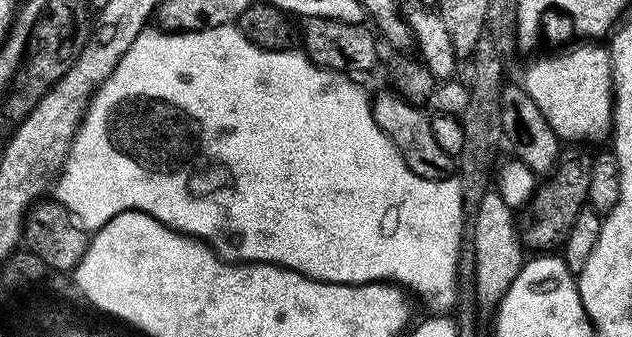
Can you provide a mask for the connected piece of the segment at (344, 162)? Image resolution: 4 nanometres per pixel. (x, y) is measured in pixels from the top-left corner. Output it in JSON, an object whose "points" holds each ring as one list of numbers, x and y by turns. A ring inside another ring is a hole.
{"points":[[236,25,207,27,205,31,169,33,163,29,152,30,145,30,132,42,114,71,92,94,72,148,68,150,64,168,54,184,55,198,81,227,95,229,106,225,123,211,145,211,183,235,204,240,222,259,242,263,276,263,324,283,391,281,409,292,417,291,424,299,437,299,444,306,441,308,448,309,455,304,459,249,466,239,461,180,456,177,424,179,414,174,406,161,402,161,390,137,378,129,372,116,369,92,351,83,347,74,317,67,307,54,299,50,263,51,254,46]]}

